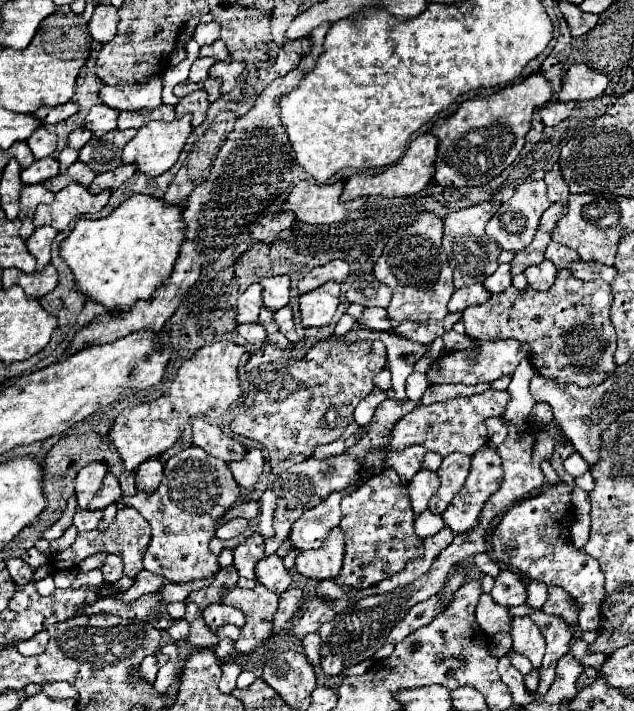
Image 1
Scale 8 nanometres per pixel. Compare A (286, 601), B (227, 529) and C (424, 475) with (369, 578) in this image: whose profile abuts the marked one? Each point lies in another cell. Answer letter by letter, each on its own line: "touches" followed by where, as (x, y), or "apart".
A: apart
B: apart
C: touches (409, 499)

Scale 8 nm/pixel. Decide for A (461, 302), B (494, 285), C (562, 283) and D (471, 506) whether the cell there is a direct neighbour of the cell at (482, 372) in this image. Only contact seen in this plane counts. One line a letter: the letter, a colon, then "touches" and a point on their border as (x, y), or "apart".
A: apart
B: apart
C: touches (508, 338)
D: apart

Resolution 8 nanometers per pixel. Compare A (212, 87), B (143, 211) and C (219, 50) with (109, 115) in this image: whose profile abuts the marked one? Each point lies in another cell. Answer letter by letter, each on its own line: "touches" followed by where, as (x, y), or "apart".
A: apart
B: apart
C: apart

